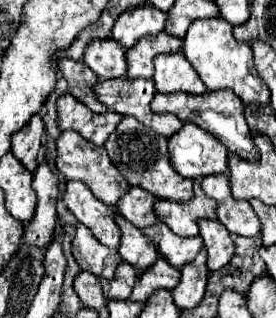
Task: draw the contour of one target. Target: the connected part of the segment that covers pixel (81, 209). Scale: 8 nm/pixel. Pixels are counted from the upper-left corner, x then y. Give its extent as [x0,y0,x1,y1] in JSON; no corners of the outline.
[63,181,121,249]

